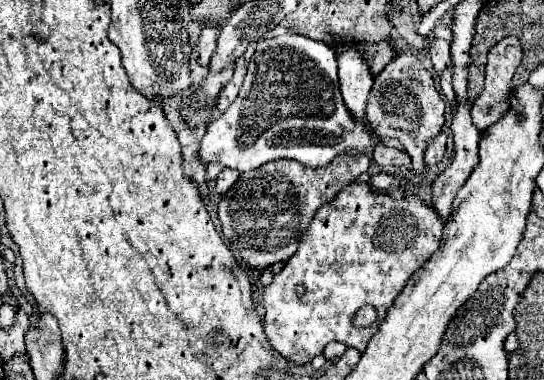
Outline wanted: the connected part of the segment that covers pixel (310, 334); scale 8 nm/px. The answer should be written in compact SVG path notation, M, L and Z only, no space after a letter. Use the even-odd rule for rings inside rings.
M350 184L342 188L332 202L318 208L310 228L298 244L296 254L286 260L272 284L264 288L264 332L272 348L296 364L310 364L316 354L322 354L328 342L342 342L364 352L412 272L438 250L442 228L444 222L438 212L434 212L434 208L424 204L418 196L396 200L388 194L372 190L368 184ZM366 304L376 310L378 318L372 326L360 328L354 324L354 316Z

